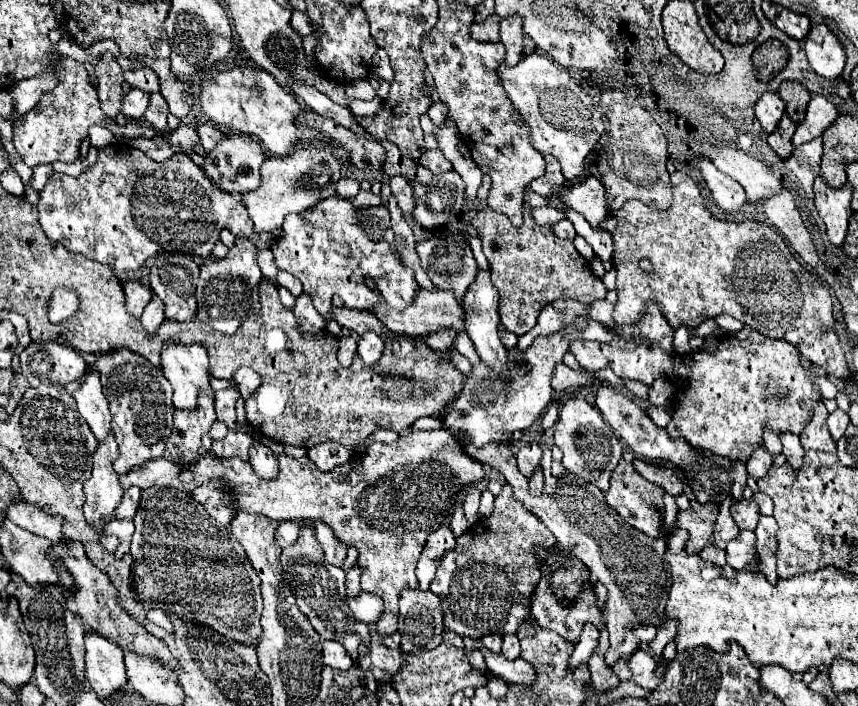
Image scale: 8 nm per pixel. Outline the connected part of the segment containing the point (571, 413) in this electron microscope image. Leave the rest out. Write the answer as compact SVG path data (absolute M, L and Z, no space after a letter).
M580 397L568 399L560 409L560 417L554 429L554 443L562 449L562 463L570 473L594 483L602 493L608 491L610 475L622 457L622 443L610 425L600 417L596 407Z

